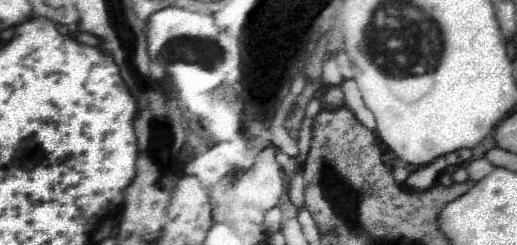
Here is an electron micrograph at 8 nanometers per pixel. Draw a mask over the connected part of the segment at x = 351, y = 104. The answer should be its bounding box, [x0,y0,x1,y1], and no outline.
[342,80,376,128]

